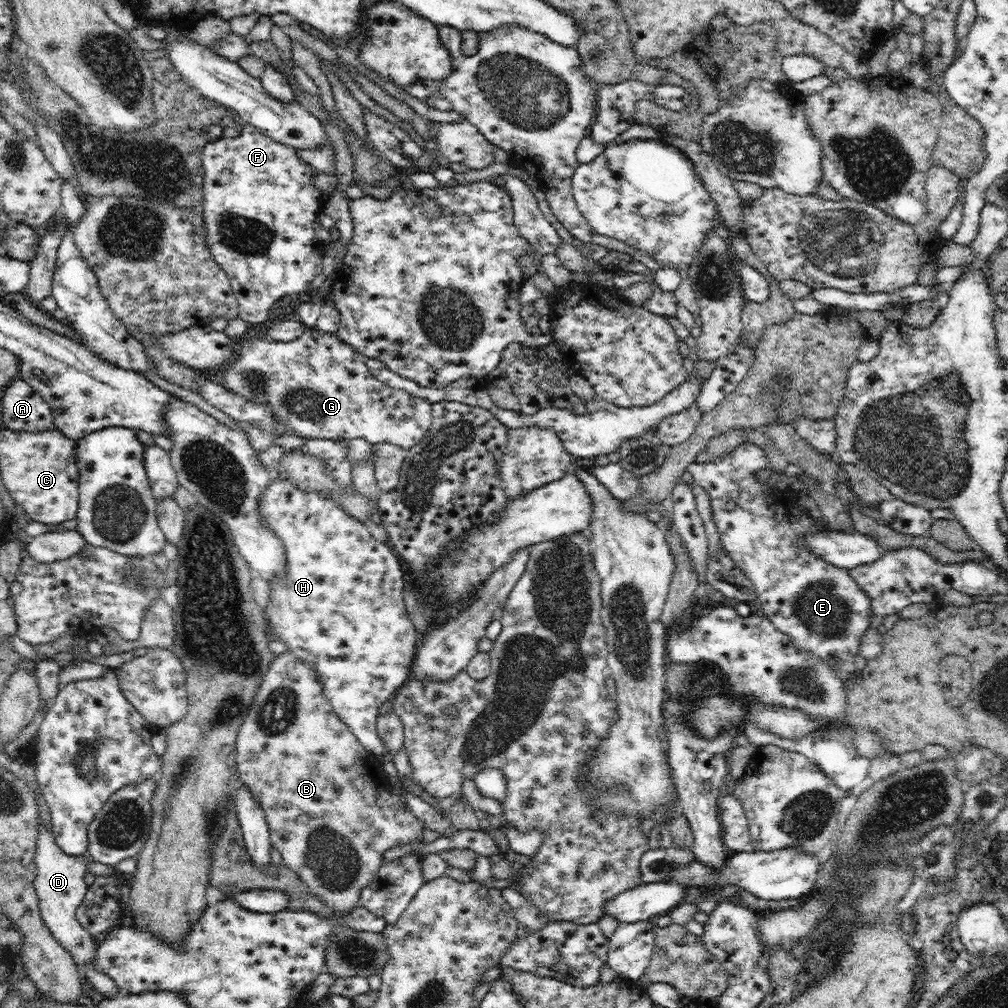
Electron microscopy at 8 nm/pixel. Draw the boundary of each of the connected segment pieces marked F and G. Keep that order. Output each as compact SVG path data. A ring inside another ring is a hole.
M243 124L243 129L236 138L220 138L210 141L203 150L201 158L203 176L203 202L200 208L201 220L206 227L206 235L210 253L213 255L215 262L222 268L222 271L228 276L231 282L231 290L236 298L239 313L238 316L249 324L260 325L271 313L271 309L283 298L306 292L309 284L322 274L324 242L316 237L315 220L322 210L322 201L325 195L313 185L314 177L318 174L315 168L304 162L298 155L297 151L291 146L276 142L269 136L264 136L256 127L251 124Z
M306 326L300 338L288 342L269 342L253 337L236 340L234 362L220 369L223 371L224 387L252 402L270 406L276 421L286 427L286 434L334 441L363 438L371 445L389 442L407 451L420 443L432 426L431 403L374 379L366 365L367 357L341 342L337 333Z

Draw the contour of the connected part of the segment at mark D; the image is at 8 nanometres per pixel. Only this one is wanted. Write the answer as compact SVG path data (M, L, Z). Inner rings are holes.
M38 824L38 835L34 858L37 871L31 877L38 895L38 905L40 905L40 914L44 919L44 924L50 929L60 945L74 957L74 963L76 963L79 972L86 977L96 992L104 994L108 999L112 998L118 994L118 986L107 974L93 966L97 941L76 918L79 906L86 901L89 886L84 882L84 874L88 871L87 862L92 862L92 859L88 857L88 854L78 856L65 854L56 845L53 833L50 833L43 824Z

